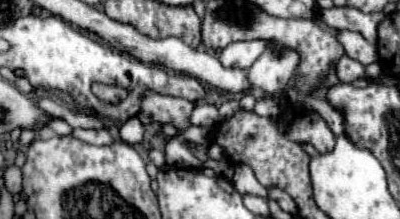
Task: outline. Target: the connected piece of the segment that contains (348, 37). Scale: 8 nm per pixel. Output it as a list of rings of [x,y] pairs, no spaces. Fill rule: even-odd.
[[[339,31],[337,33],[339,43],[343,45],[345,53],[363,63],[363,65],[371,65],[371,63],[379,63],[377,61],[377,49],[373,43],[369,43],[361,33],[353,33],[353,31]]]

